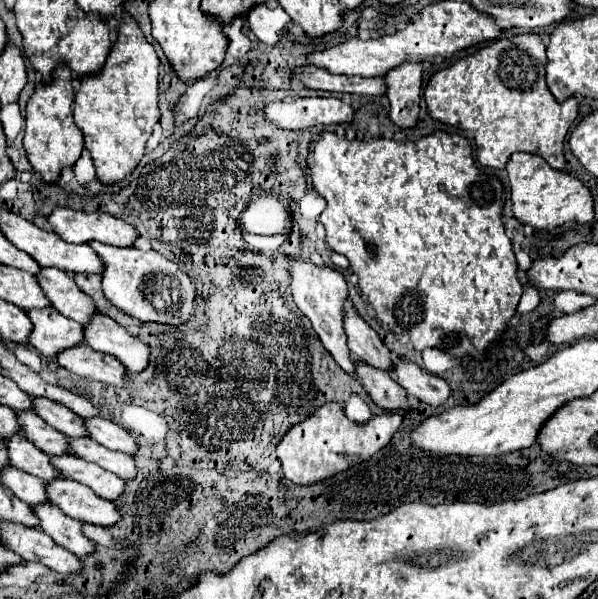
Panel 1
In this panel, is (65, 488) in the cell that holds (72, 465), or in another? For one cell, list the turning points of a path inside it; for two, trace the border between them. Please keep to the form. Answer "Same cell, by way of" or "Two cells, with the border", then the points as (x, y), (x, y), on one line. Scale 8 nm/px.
Two cells, with the border (59, 476), (83, 483), (92, 489), (96, 495), (102, 497), (102, 499), (114, 502)

